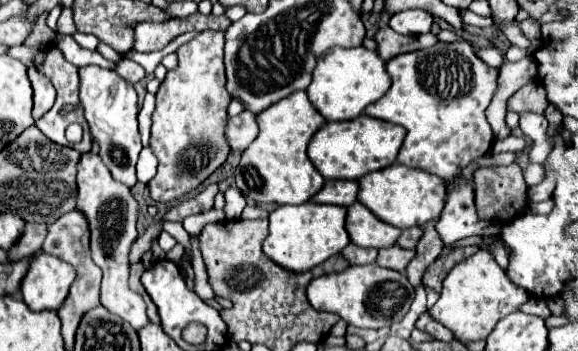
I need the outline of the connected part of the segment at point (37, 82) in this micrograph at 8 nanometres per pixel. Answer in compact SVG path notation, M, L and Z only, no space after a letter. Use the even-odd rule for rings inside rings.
M35 67L29 69L29 79L31 79L31 85L33 85L33 119L37 121L53 107L55 87Z

